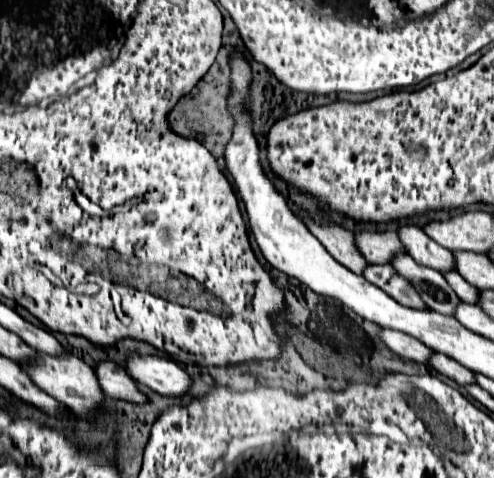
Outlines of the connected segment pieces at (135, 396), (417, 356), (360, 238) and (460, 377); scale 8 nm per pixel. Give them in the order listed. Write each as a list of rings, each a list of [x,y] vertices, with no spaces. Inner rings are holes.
[[[102,360],[94,366],[98,384],[106,396],[120,398],[120,400],[130,400],[130,402],[146,402],[148,398],[136,388],[136,382],[128,378],[126,370],[120,368],[118,364],[110,360]]]
[[[380,328],[378,336],[394,354],[398,354],[406,360],[426,364],[424,358],[428,358],[428,354],[432,354],[430,348],[426,348],[422,342],[418,342],[416,338],[404,334],[404,332],[398,332],[398,330],[392,330],[392,328]]]
[[[360,230],[354,232],[354,244],[358,252],[370,264],[388,264],[392,250],[404,250],[400,246],[398,234],[390,230]]]
[[[434,352],[434,354],[430,356],[428,364],[430,364],[434,370],[438,370],[440,374],[444,374],[444,376],[448,376],[450,380],[454,380],[456,384],[460,384],[460,386],[466,386],[468,382],[474,382],[472,370],[464,368],[462,364],[458,364],[456,360],[452,360],[452,358],[448,358],[448,356],[440,354],[440,352]]]

